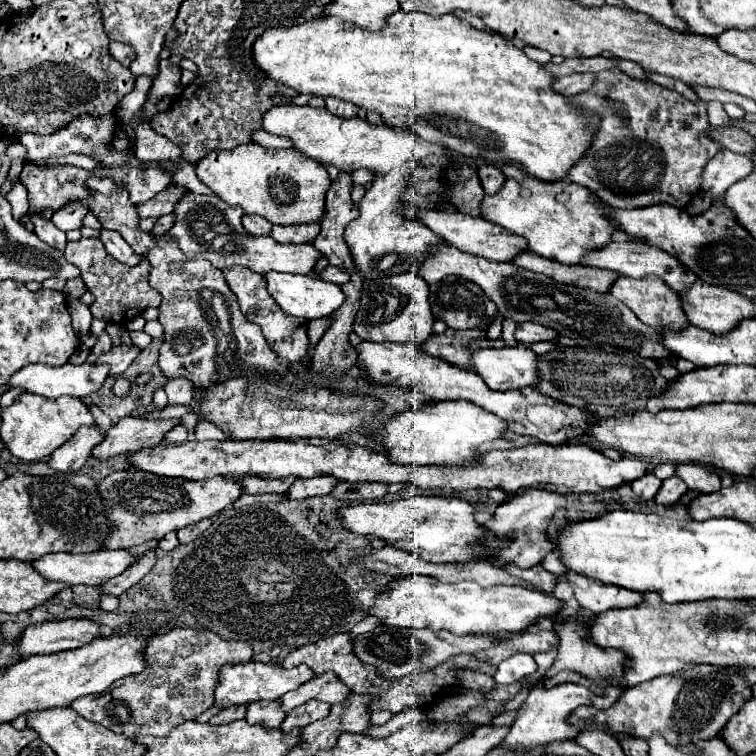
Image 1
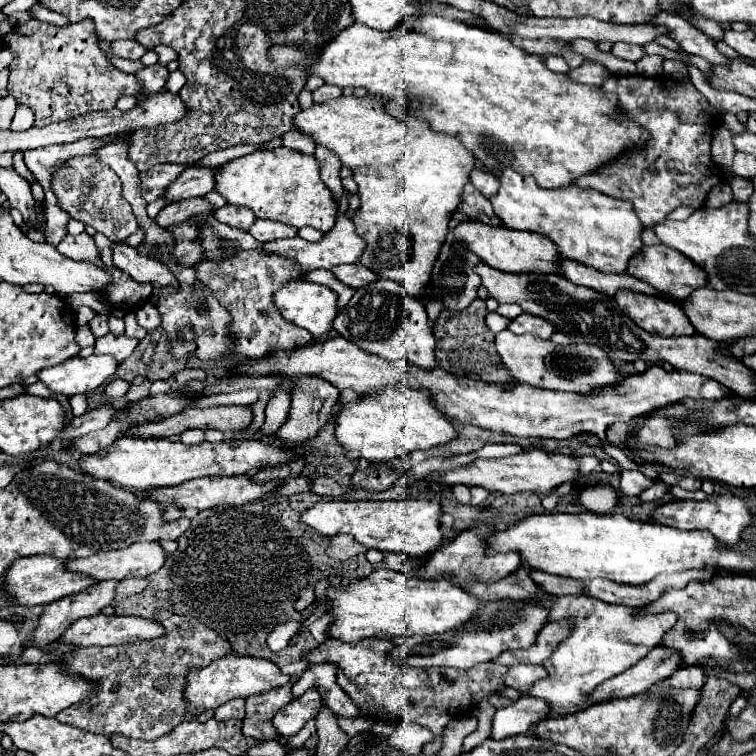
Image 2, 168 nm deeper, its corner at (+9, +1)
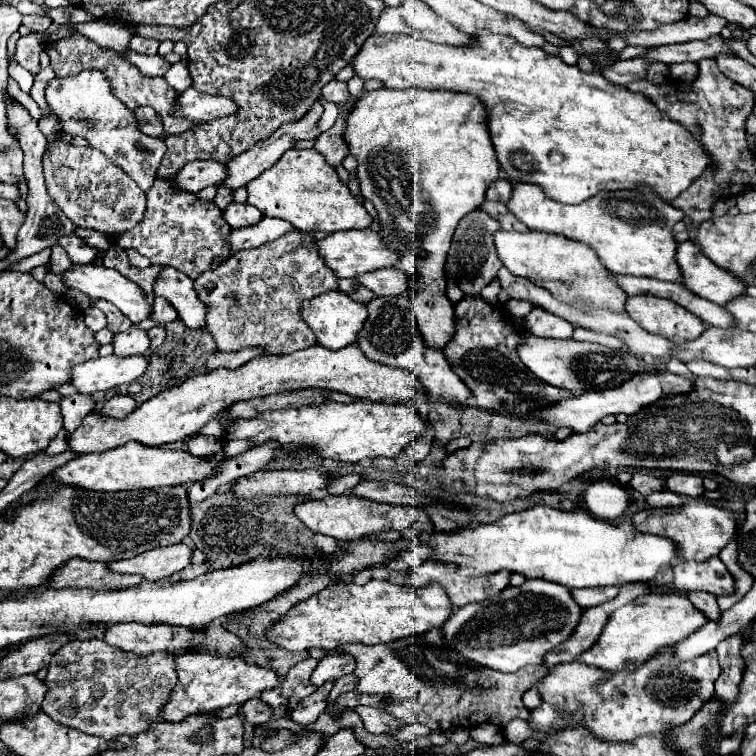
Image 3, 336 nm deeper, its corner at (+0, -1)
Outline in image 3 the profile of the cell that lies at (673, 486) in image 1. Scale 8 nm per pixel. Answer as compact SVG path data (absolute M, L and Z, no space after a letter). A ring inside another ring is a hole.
M656 491L656 493L648 495L646 501L648 501L650 507L674 507L674 505L680 503L678 497L680 497L680 495L672 493L672 491Z

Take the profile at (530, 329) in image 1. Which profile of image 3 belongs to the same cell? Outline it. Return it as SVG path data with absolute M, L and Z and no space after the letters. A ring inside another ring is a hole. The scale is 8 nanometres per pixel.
M534 307L528 317L524 319L526 329L536 335L536 337L546 337L546 339L570 339L572 337L572 323L568 323L562 317L556 317L548 313L546 309Z

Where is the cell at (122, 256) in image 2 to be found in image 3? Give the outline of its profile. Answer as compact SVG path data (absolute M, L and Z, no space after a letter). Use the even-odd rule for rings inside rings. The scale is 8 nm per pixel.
M164 267L154 283L154 293L162 295L172 303L172 307L178 311L178 317L184 321L188 329L206 327L208 307L198 299L192 279L180 273L178 269Z

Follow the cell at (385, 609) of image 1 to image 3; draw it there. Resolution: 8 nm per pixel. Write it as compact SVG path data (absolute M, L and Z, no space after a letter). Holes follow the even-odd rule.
M370 579L364 585L340 581L318 591L310 599L296 603L266 631L266 637L288 651L324 649L330 653L346 643L376 645L414 633L426 633L428 629L442 627L450 613L452 603L440 585L410 589L408 585L392 585L376 579Z

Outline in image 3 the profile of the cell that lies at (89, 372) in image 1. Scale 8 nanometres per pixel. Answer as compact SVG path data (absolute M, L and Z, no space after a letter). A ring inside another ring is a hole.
M130 355L130 357L98 357L72 369L72 385L80 393L108 391L112 387L134 383L148 367L148 355Z

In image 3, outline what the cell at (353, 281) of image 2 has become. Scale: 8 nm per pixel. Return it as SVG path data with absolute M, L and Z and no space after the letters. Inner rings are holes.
M396 267L364 273L358 277L358 281L364 287L372 289L376 297L398 297L398 295L406 295L410 291L408 275Z

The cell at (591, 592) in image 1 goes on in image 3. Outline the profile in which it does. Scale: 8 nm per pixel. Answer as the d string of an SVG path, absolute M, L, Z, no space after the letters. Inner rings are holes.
M710 557L708 561L678 561L674 567L674 591L706 591L716 597L736 593L734 579L726 571L726 565L718 557Z

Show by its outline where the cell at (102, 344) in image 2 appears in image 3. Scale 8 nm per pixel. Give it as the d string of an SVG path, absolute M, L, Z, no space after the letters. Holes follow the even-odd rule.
M132 325L124 333L116 333L116 337L114 337L114 353L120 355L120 357L146 353L148 345L150 345L150 341L148 341L146 331L136 327L136 325Z

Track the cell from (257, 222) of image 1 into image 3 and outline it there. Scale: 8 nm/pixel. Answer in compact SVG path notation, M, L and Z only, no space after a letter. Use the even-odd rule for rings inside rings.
M230 203L224 209L224 219L232 229L240 229L240 227L256 225L262 219L262 213L248 203Z

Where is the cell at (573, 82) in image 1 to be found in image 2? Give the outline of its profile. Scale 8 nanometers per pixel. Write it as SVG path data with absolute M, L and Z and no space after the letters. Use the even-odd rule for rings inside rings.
M585 61L581 67L573 69L567 73L569 79L573 79L575 83L583 83L583 85L593 85L599 87L603 83L605 77L609 77L609 71L597 63L597 61Z

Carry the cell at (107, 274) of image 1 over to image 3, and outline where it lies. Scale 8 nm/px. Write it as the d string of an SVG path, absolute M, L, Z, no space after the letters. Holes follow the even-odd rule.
M64 235L58 239L58 245L68 253L72 261L94 261L98 257L98 251L88 247L82 239L76 235Z

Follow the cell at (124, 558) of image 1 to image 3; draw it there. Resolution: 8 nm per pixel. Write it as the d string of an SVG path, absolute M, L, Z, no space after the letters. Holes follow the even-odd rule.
M186 543L156 547L152 551L132 557L132 559L110 563L110 569L118 571L118 573L136 573L136 575L146 577L148 581L156 581L156 579L170 577L170 575L182 571L184 567L188 567L190 559L192 559L192 551L194 551L194 547L190 547Z

